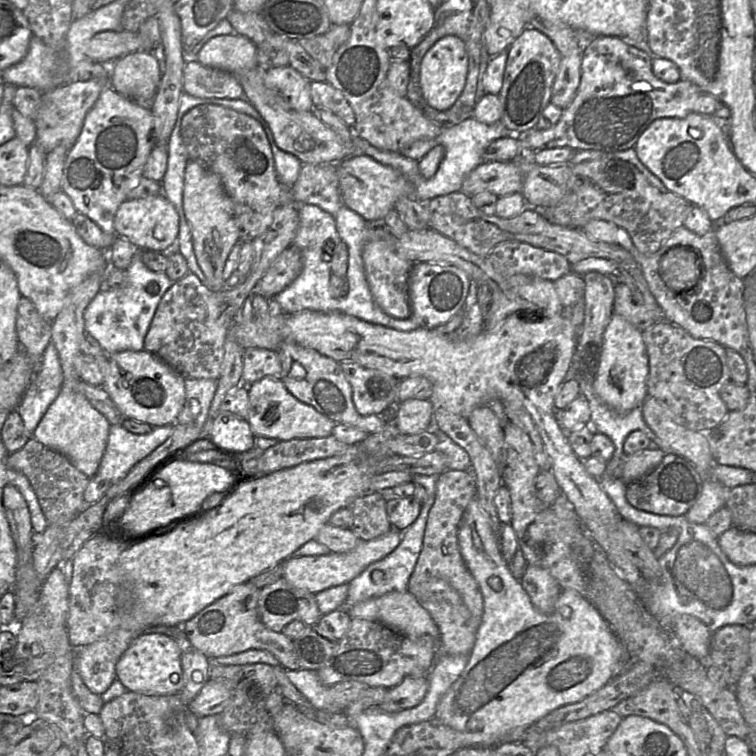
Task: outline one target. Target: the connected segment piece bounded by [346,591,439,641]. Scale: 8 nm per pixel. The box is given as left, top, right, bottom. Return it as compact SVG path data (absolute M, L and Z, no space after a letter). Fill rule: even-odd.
M392 591L346 609L352 619L379 622L410 638L429 635L439 641L439 629L430 614L408 591Z

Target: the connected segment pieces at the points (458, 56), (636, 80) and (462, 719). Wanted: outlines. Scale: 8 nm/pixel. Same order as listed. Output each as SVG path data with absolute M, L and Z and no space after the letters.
M448 35L436 41L420 64L420 87L427 103L436 110L449 109L461 94L468 72L468 56L464 42Z
M595 36L582 47L580 84L571 104L565 108L559 121L546 130L532 129L520 136L524 151L567 147L578 150L596 150L605 153L634 148L644 130L659 118L684 118L694 112L694 105L702 91L693 83L680 79L666 83L652 71L653 56L646 48L637 48L628 42L610 36Z
M475 497L468 504L463 513L458 530L458 543L462 558L468 570L476 580L482 593L484 612L473 649L469 654L469 661L457 681L440 699L434 719L464 733L467 736L467 747L493 747L503 744L505 734L507 734L510 730L517 727L528 726L540 718L548 715L552 711L569 704L580 702L584 698L599 690L607 682L609 682L612 677L614 677L615 668L624 660L625 649L621 644L621 641L618 639L608 622L603 618L599 611L575 590L561 590L556 601L554 611L550 614L541 613L534 607L529 595L523 589L521 582L513 577L509 569L509 564L504 560L500 551L499 536L494 530L489 518L486 516L486 513L481 508L477 497Z

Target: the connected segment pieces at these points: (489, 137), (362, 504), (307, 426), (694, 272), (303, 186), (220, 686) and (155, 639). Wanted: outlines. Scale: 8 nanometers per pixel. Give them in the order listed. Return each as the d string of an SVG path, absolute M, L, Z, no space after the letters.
M470 118L458 124L443 127L441 134L434 139L417 140L404 148L401 151L404 156L420 161L426 153L436 145L442 145L444 147L444 157L433 176L429 179L424 179L424 181L419 181L416 186L418 192L415 196L415 200L426 203L428 200L441 195L460 192L463 181L467 175L483 163L483 154L485 149L493 141L510 135L511 134L501 122L487 125L474 118Z
M380 491L353 500L349 506L353 514L350 530L358 539L373 540L393 529L386 513L386 502Z
M264 377L247 387L248 414L246 420L254 436L278 441L294 438L321 438L332 433L336 423L318 413L312 406L297 400L285 388L281 380Z
M676 245L662 256L659 274L671 290L693 294L702 276L701 260L692 248Z
M336 163L303 164L290 190L297 204L316 205L333 216L343 205Z
M208 681L189 703L189 710L199 719L220 714L229 703L231 693L222 681Z
M159 633L138 636L118 660L115 673L128 691L144 695L175 695L184 685L180 648L175 640Z

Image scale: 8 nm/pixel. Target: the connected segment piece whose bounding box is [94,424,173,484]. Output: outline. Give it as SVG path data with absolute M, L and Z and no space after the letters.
M173 424L153 427L147 434L133 434L122 425L110 425L108 441L94 477L114 484L150 455L173 433Z

